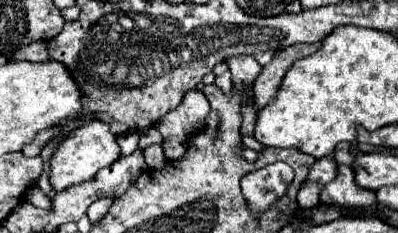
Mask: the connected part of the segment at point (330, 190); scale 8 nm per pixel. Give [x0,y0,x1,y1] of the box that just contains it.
[321,165,375,213]

